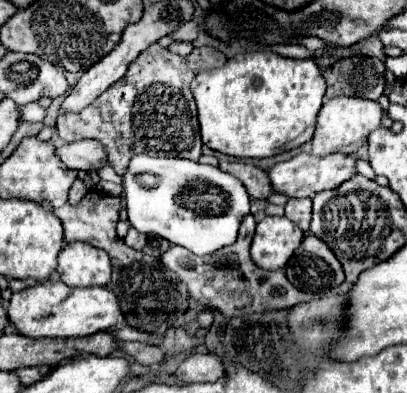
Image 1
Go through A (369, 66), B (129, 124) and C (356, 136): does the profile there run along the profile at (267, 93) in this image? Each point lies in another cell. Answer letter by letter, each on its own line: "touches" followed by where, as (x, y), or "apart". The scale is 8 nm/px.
A: touches (325, 83)
B: touches (194, 99)
C: touches (316, 119)

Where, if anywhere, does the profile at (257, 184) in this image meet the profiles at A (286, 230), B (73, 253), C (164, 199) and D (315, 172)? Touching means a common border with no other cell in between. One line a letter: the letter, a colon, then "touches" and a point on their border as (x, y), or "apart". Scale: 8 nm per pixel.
A: apart
B: apart
C: touches (237, 179)
D: touches (270, 180)

